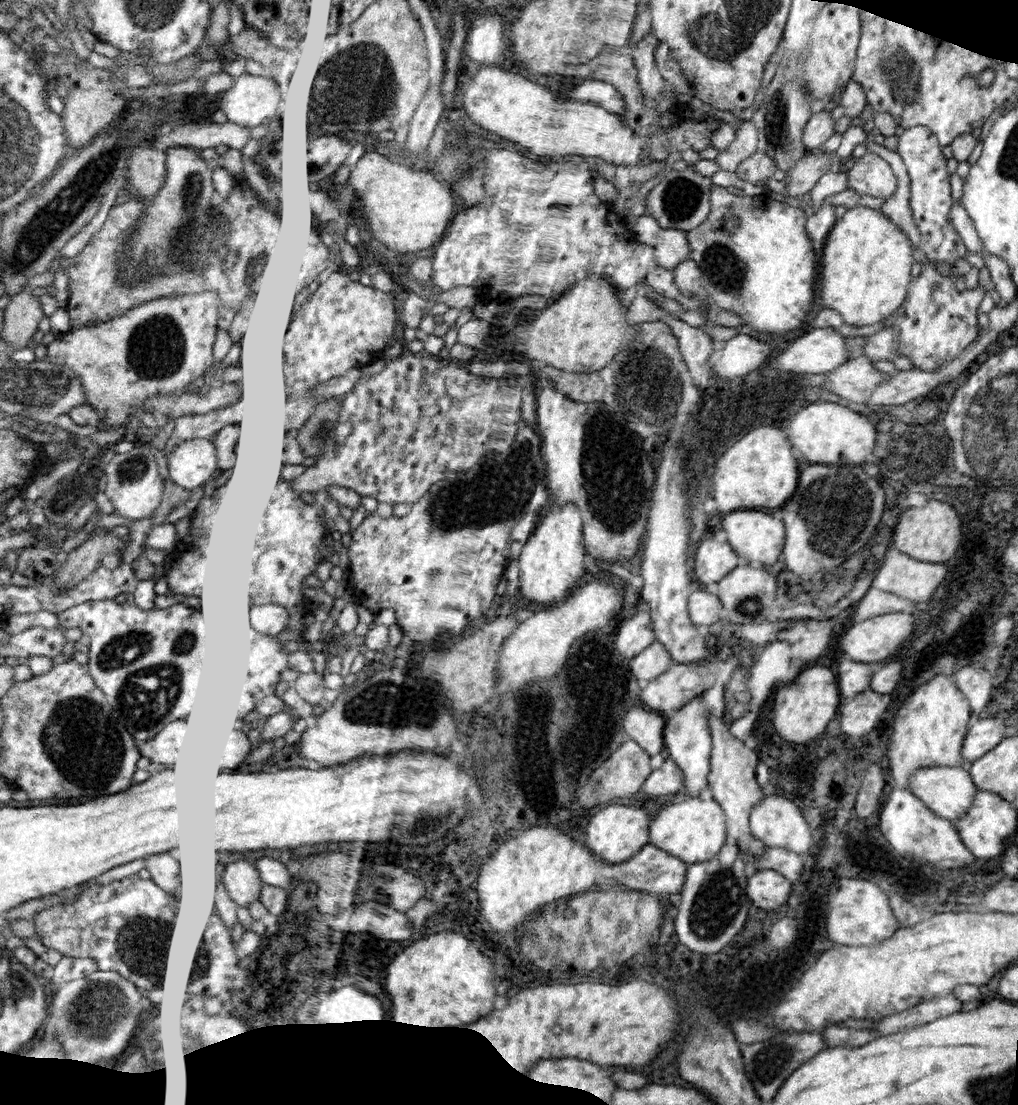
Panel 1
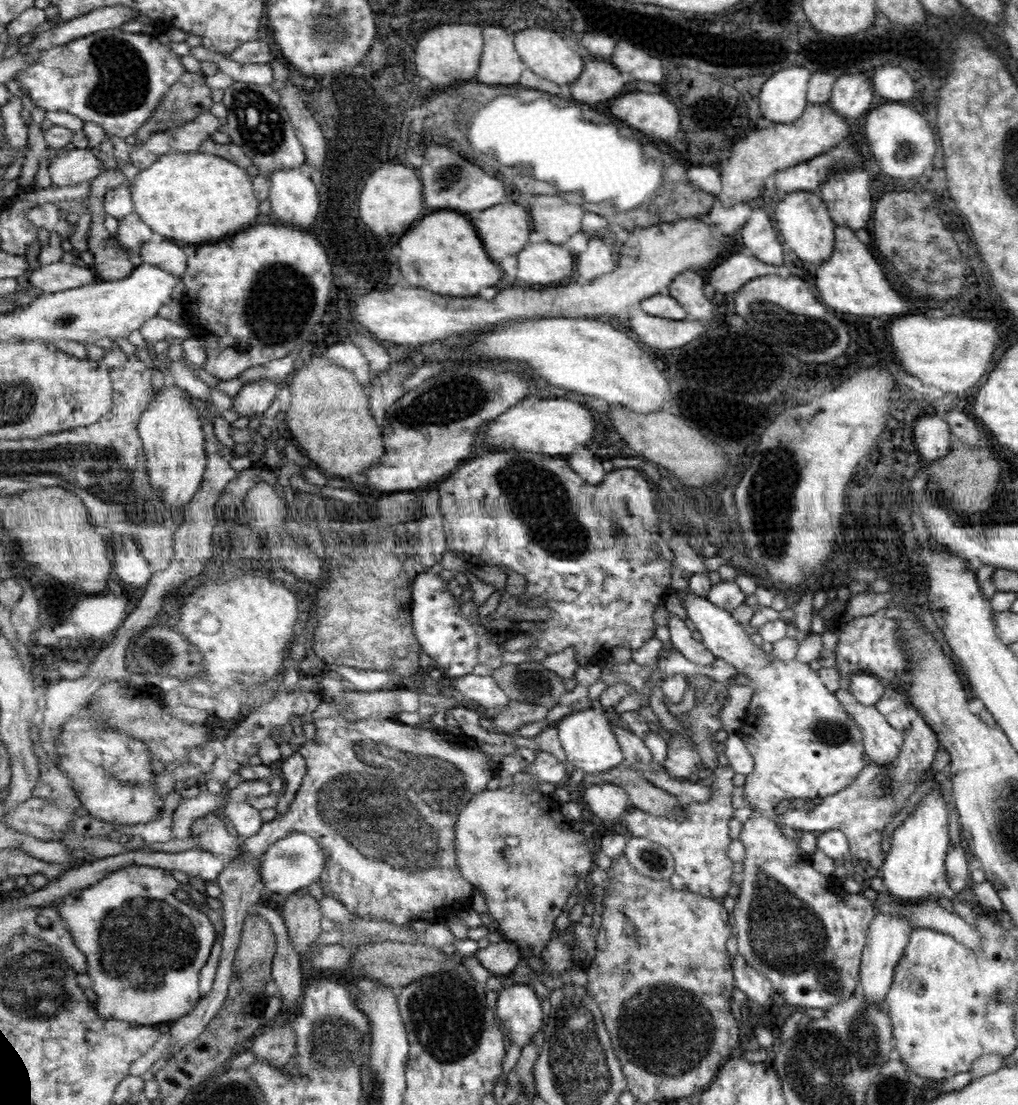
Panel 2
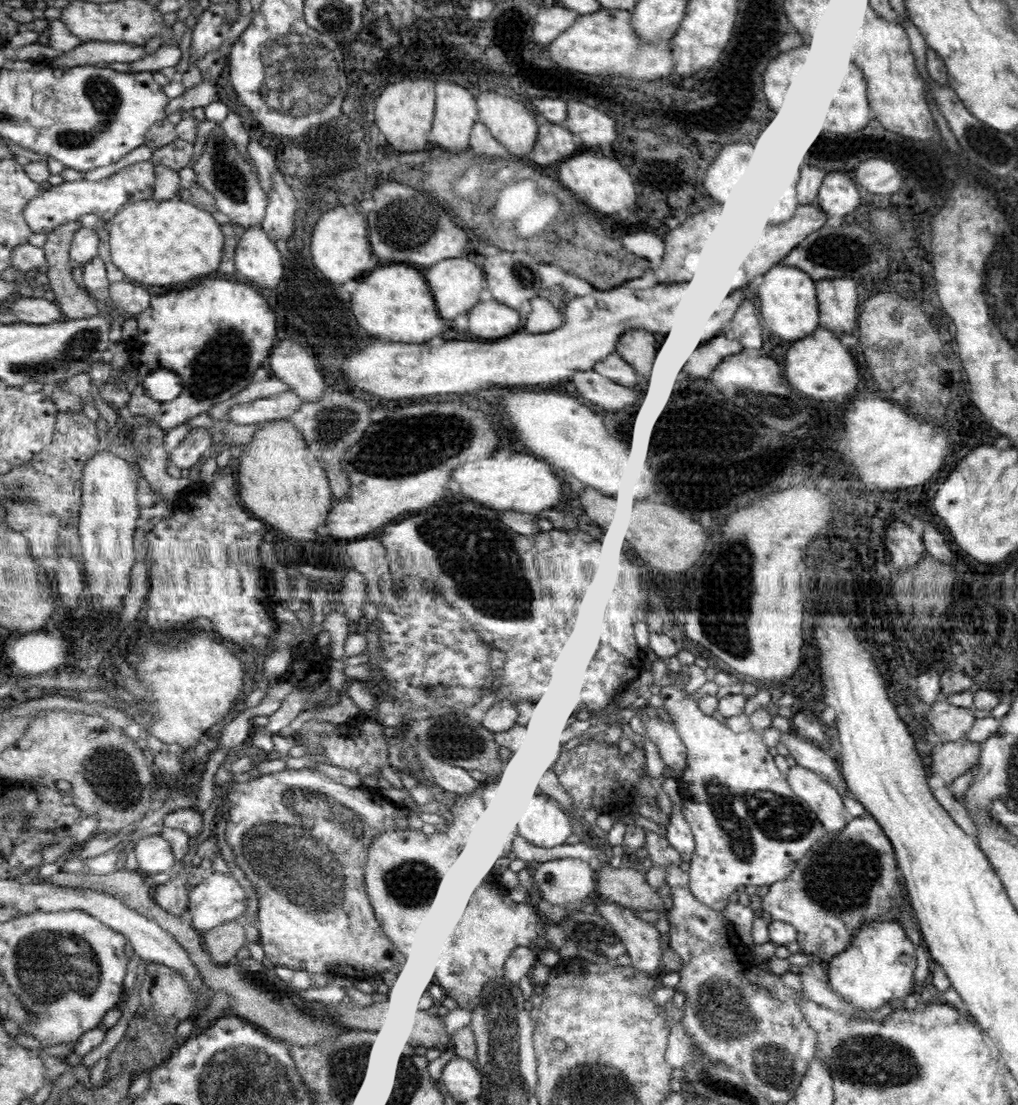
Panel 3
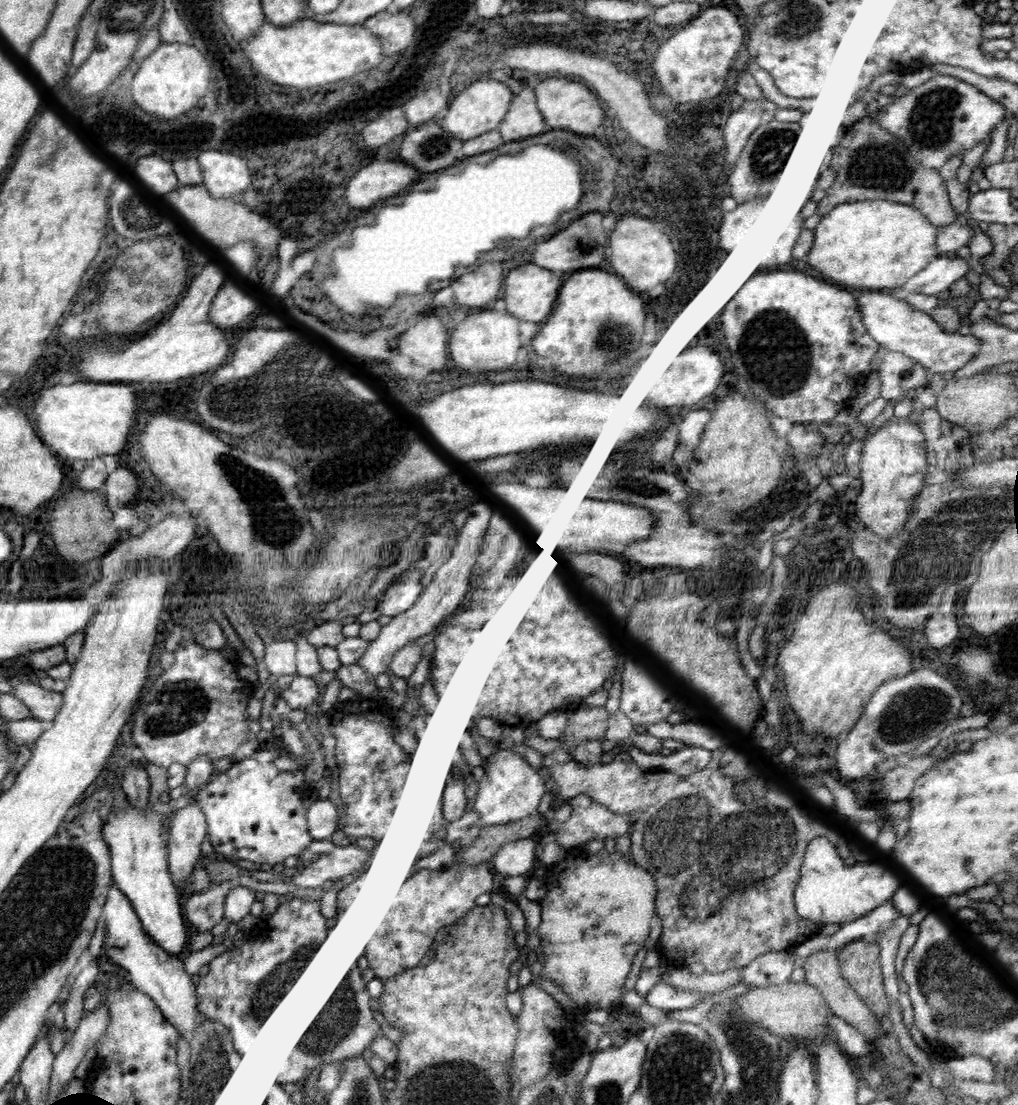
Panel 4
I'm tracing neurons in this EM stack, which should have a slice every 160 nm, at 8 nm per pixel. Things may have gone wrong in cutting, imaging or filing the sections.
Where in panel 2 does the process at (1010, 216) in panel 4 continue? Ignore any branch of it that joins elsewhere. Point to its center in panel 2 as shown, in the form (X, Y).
(71, 167)

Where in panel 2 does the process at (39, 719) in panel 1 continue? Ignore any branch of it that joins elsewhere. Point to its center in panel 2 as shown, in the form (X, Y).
(861, 811)

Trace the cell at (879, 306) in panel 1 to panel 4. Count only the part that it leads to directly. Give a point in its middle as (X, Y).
(876, 245)

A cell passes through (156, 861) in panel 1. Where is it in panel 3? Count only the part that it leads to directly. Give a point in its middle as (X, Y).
(949, 759)

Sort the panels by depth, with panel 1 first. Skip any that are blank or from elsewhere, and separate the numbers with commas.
1, 3, 2, 4

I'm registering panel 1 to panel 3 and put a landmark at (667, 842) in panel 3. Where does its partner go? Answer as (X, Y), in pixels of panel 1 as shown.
(149, 584)

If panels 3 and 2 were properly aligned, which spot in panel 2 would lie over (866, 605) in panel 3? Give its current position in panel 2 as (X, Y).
(909, 517)

